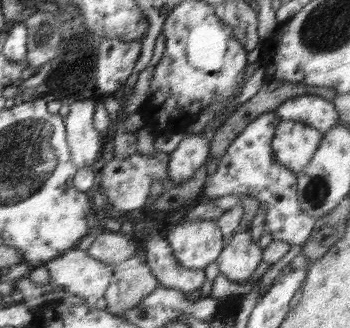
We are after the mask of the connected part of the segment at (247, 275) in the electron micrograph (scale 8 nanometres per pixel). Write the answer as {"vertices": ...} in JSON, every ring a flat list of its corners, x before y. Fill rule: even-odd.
{"vertices":[[249,226,235,229,233,239,227,243,227,249,223,249,223,257,219,257,220,273,229,281,239,285,251,283,251,278,257,267,262,262,262,249,253,243,249,233]]}

